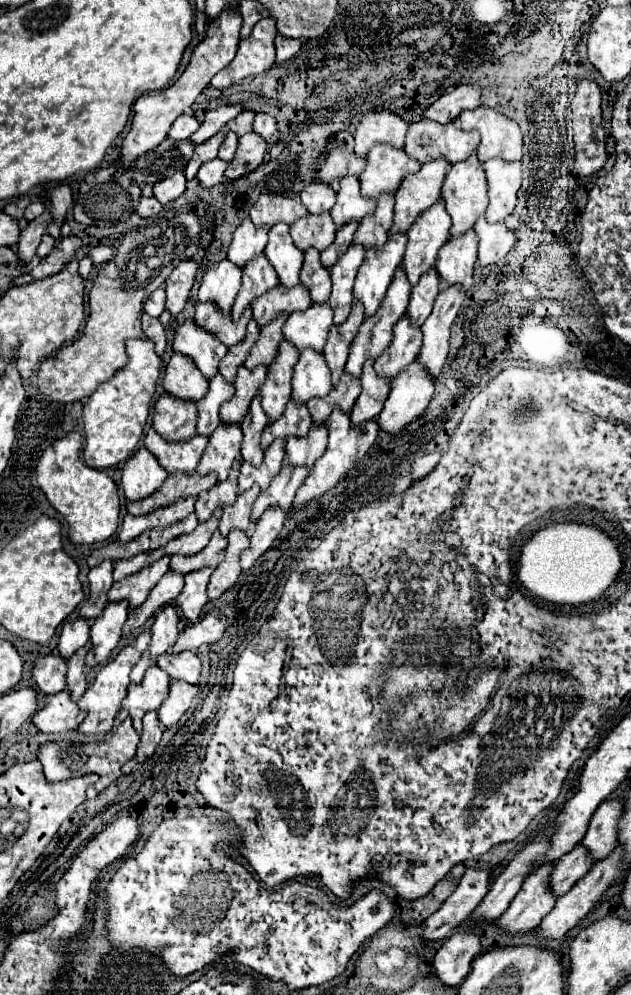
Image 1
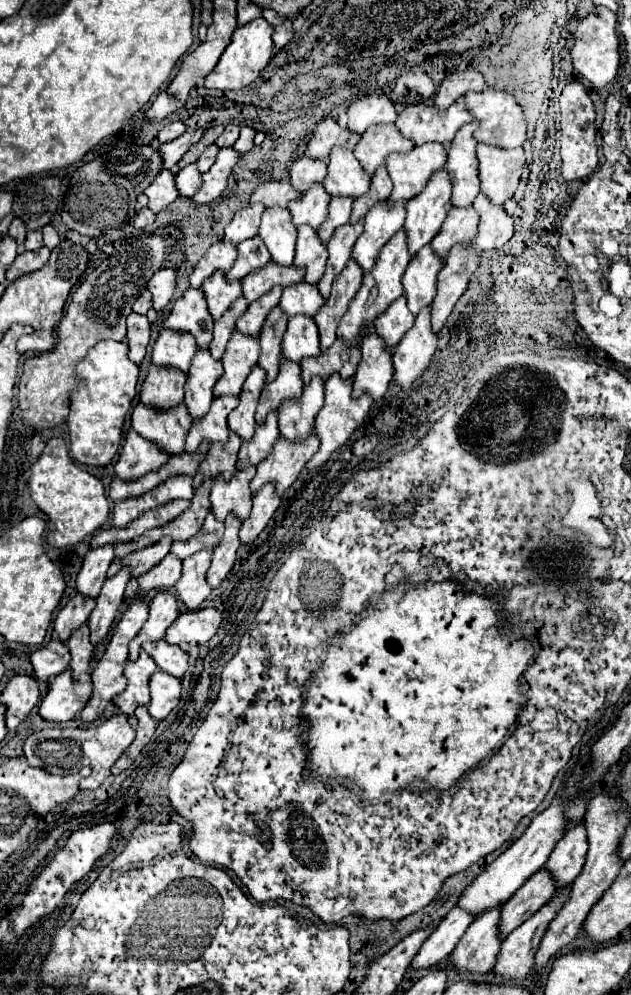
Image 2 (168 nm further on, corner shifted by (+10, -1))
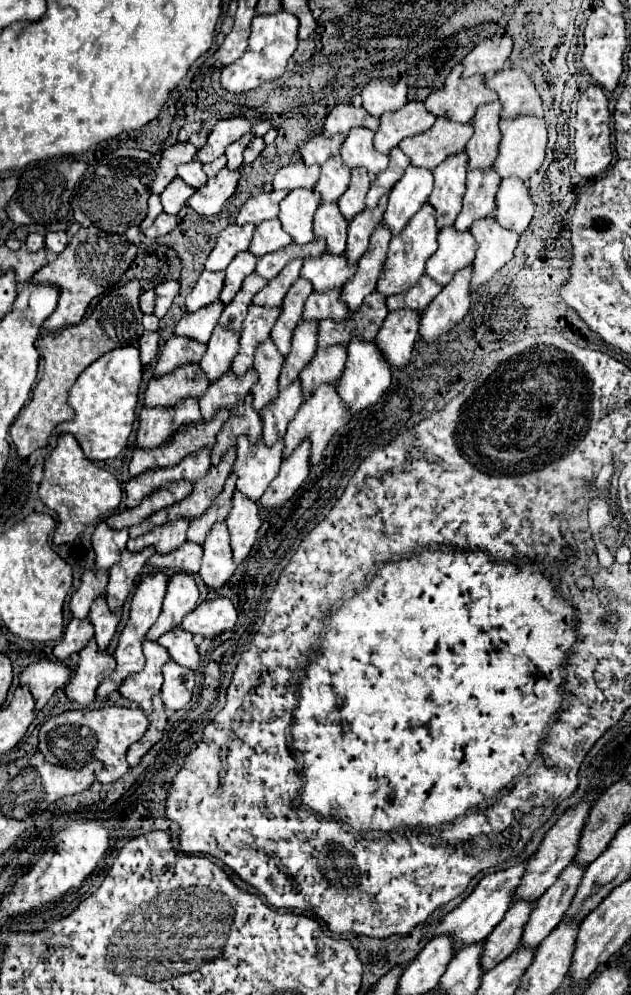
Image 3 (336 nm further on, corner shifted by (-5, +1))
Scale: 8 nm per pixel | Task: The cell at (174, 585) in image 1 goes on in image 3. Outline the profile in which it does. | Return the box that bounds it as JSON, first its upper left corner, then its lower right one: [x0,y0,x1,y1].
[147,541,203,575]

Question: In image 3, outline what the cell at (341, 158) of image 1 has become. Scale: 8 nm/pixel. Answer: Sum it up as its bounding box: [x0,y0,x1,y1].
[325,105,379,137]

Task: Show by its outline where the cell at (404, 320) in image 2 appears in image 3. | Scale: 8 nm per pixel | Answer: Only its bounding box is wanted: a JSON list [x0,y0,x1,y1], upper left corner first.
[387,275,441,313]

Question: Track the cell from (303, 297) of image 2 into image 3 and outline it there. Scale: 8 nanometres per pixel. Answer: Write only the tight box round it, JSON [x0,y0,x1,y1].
[301,253,355,293]

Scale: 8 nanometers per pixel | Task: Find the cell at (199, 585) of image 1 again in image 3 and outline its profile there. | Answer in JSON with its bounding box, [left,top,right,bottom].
[201,523,237,591]

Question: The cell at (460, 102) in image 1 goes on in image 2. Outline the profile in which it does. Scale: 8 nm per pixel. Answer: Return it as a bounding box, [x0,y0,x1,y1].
[436,69,484,109]

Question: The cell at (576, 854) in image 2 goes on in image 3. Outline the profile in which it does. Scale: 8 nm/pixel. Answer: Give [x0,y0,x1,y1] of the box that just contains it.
[521,861,587,947]

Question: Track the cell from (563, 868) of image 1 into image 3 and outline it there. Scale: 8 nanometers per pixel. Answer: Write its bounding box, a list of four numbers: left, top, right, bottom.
[481,903,535,971]

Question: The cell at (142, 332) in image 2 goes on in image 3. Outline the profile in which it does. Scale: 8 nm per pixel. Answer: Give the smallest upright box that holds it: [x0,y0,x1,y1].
[139,331,159,365]

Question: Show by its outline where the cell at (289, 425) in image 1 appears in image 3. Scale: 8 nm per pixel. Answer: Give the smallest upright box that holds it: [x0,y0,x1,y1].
[279,321,317,389]

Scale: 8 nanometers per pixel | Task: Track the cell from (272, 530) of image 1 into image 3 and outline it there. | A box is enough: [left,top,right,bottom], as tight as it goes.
[259,441,311,511]

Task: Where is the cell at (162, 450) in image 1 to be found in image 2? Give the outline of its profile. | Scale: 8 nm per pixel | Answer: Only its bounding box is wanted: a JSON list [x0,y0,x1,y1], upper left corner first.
[132,403,192,455]

